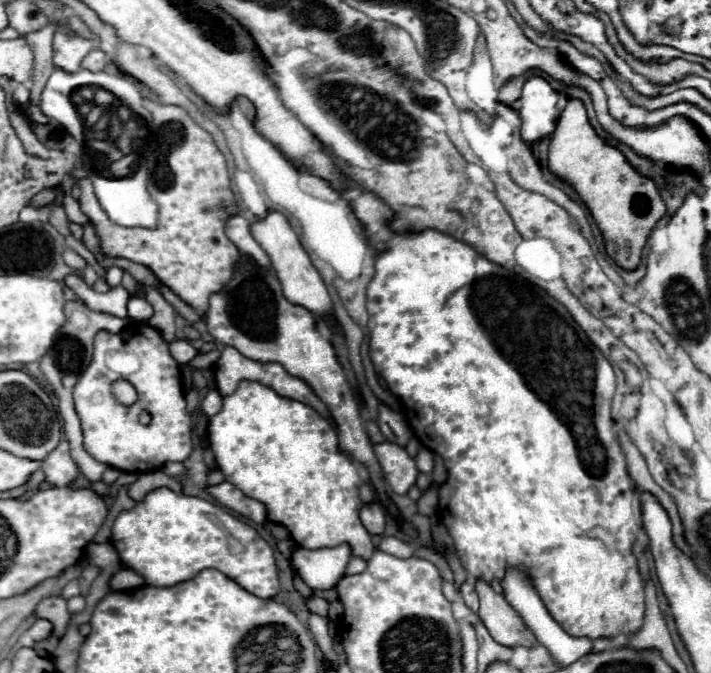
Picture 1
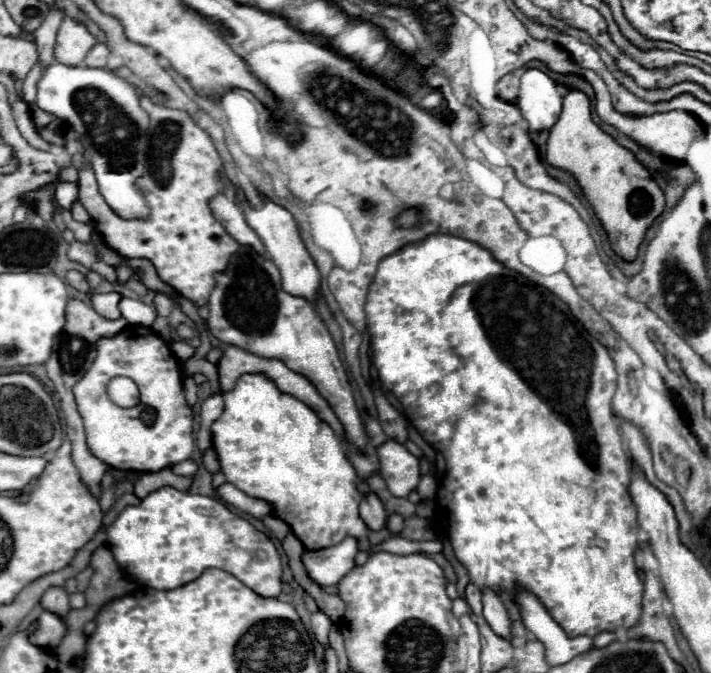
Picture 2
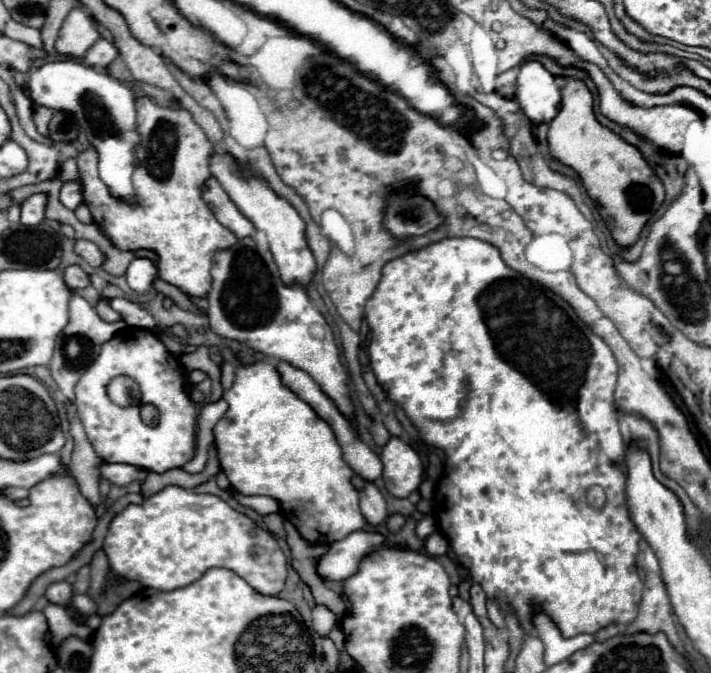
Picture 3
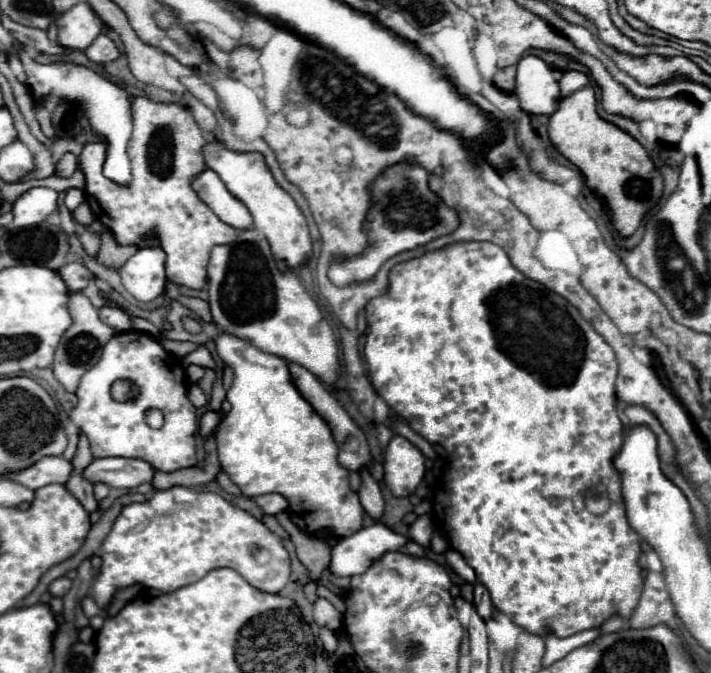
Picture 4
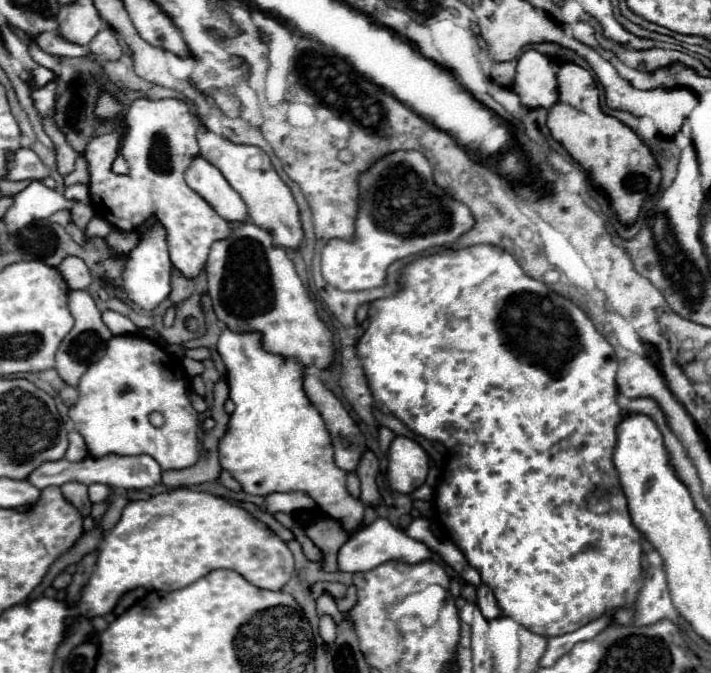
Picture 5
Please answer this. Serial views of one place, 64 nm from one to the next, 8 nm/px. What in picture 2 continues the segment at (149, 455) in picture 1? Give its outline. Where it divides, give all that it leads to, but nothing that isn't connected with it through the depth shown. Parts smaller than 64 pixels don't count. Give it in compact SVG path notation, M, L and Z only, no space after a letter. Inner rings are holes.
M126 326L120 334L112 338L102 338L98 342L98 356L90 370L82 376L82 380L74 386L74 396L78 404L78 412L84 420L86 428L86 438L92 454L106 462L112 468L118 470L130 470L130 472L160 472L162 468L170 468L172 464L178 464L182 460L188 460L194 450L194 438L192 438L192 408L188 406L184 398L184 388L182 388L182 372L180 372L180 362L170 354L170 348L166 342L146 326ZM114 376L128 376L132 378L138 388L140 388L140 404L136 408L118 408L106 394L106 384ZM142 406L152 406L158 412L158 418L152 426L146 426L140 420Z

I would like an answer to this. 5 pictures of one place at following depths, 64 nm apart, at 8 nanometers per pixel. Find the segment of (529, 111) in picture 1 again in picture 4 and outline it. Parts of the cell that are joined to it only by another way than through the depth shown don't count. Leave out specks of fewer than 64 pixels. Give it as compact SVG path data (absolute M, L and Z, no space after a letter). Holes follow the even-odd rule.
M534 54L518 62L514 94L520 100L520 108L528 114L552 114L560 102L560 86L554 70Z

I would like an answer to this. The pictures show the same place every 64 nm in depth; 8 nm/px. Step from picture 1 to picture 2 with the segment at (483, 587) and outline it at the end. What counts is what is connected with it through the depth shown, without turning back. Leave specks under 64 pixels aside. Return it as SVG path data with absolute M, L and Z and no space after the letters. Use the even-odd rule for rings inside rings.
M484 590L482 602L484 602L484 618L488 620L490 628L492 628L498 636L510 638L510 618L508 618L506 606L502 604L500 596L498 596L496 592Z

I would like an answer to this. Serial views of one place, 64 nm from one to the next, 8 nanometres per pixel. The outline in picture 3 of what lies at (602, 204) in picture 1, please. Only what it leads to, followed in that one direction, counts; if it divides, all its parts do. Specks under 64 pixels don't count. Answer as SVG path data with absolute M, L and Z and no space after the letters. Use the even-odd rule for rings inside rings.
M566 78L560 112L550 122L548 146L556 160L578 172L590 198L600 206L614 240L620 246L634 244L644 224L664 202L664 186L636 146L596 120L592 92L582 80Z

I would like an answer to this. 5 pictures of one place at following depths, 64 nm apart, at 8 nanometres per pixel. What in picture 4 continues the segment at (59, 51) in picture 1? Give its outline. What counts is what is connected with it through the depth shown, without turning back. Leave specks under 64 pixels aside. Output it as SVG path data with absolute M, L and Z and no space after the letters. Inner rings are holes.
M78 2L68 12L60 14L56 20L58 44L70 50L86 50L98 34L104 32L102 20L86 2Z

